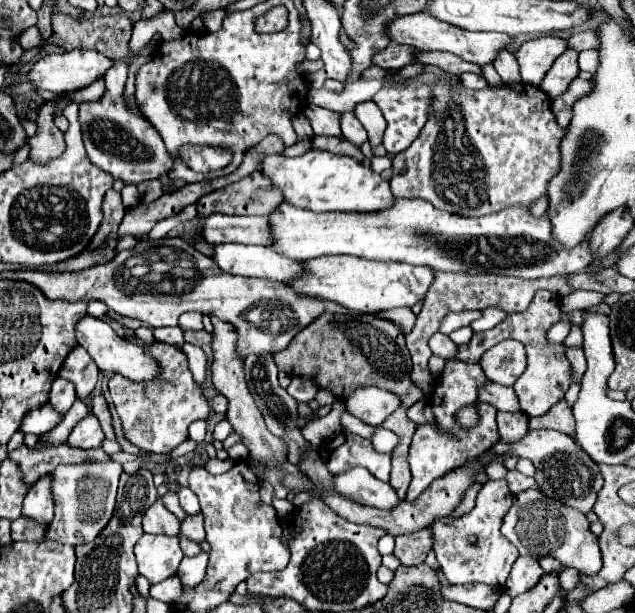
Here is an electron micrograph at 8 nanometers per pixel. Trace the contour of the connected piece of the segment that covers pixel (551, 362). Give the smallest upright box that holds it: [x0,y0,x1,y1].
[455,290,571,416]

